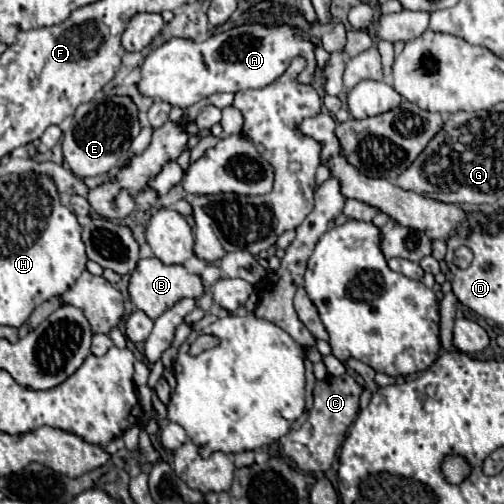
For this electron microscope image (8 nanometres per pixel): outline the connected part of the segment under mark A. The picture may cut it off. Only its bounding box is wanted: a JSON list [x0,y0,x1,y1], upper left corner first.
[137,25,315,107]

